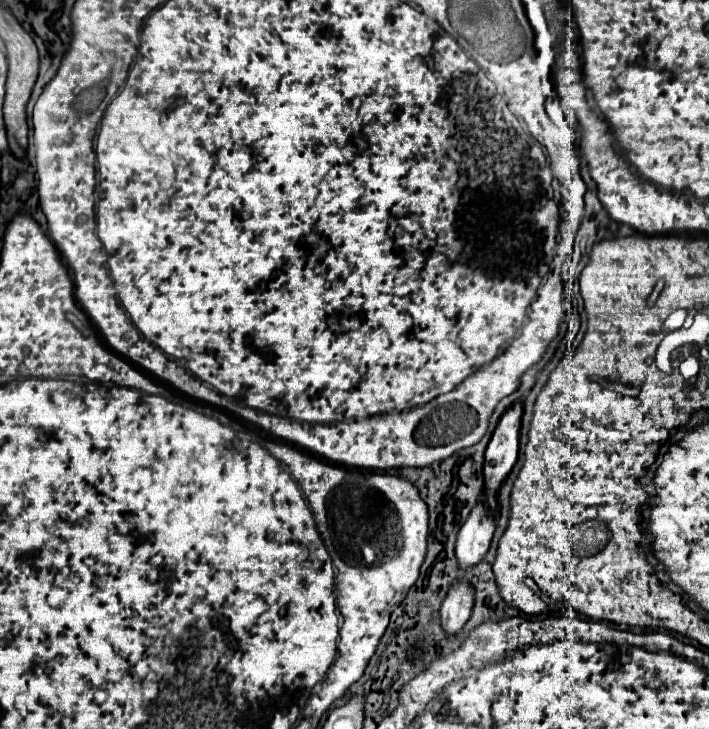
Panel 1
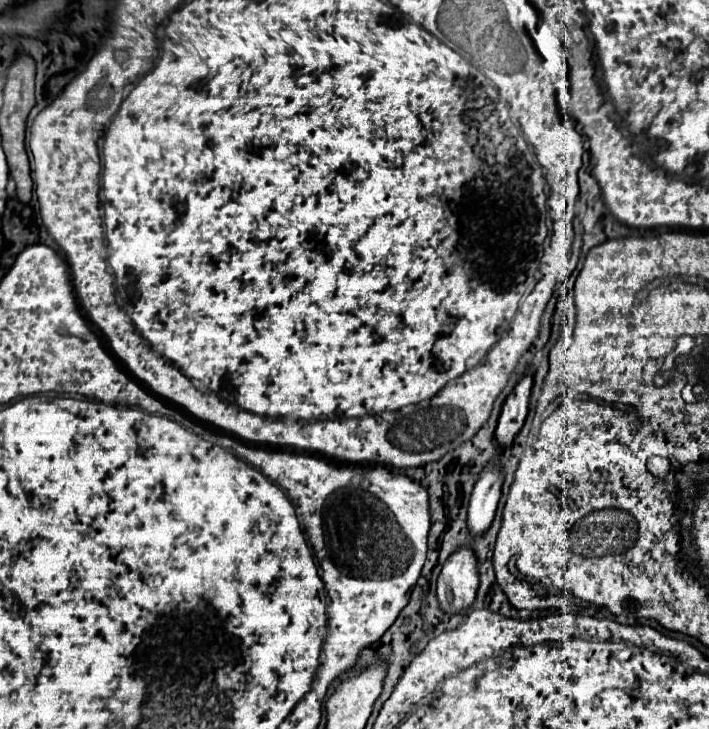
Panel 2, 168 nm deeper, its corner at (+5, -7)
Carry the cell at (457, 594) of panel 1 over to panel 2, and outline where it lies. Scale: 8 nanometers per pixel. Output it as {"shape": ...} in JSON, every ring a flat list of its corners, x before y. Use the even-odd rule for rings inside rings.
{"shape":[[470,547,456,549,438,577,438,601,444,611,466,609,478,589,478,557]]}

